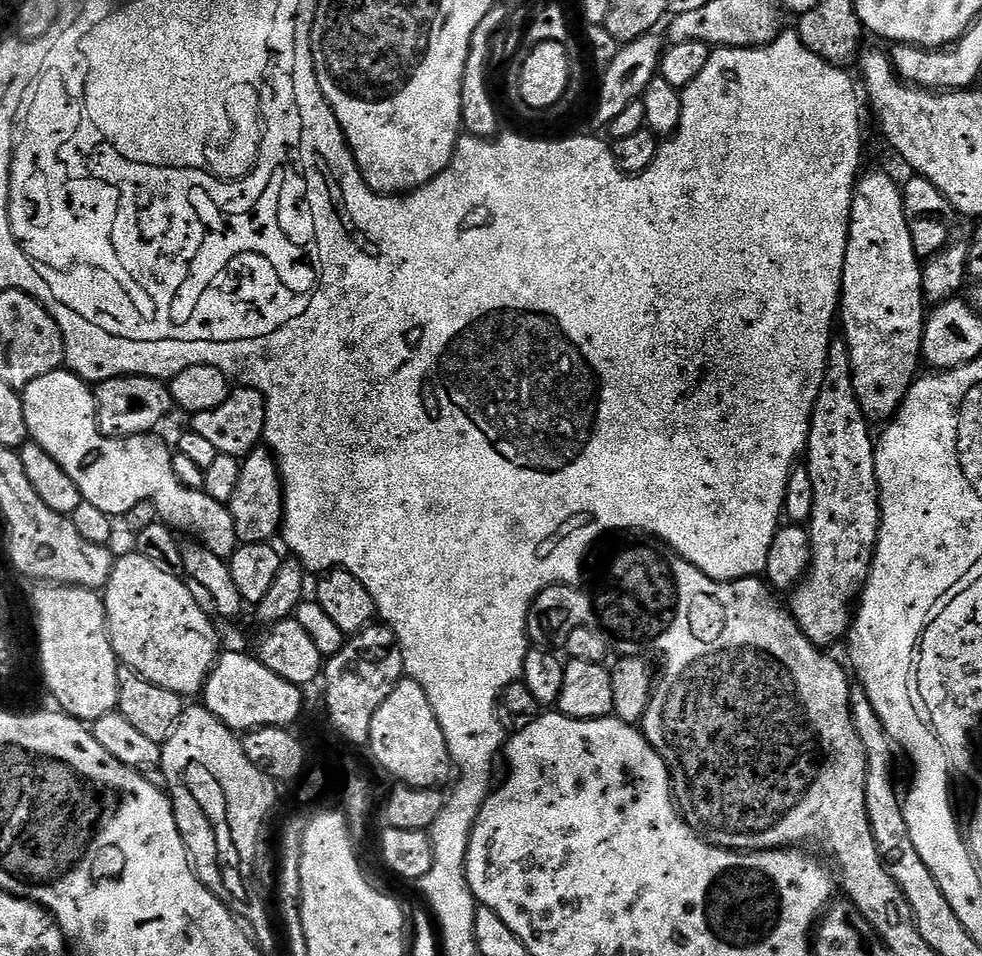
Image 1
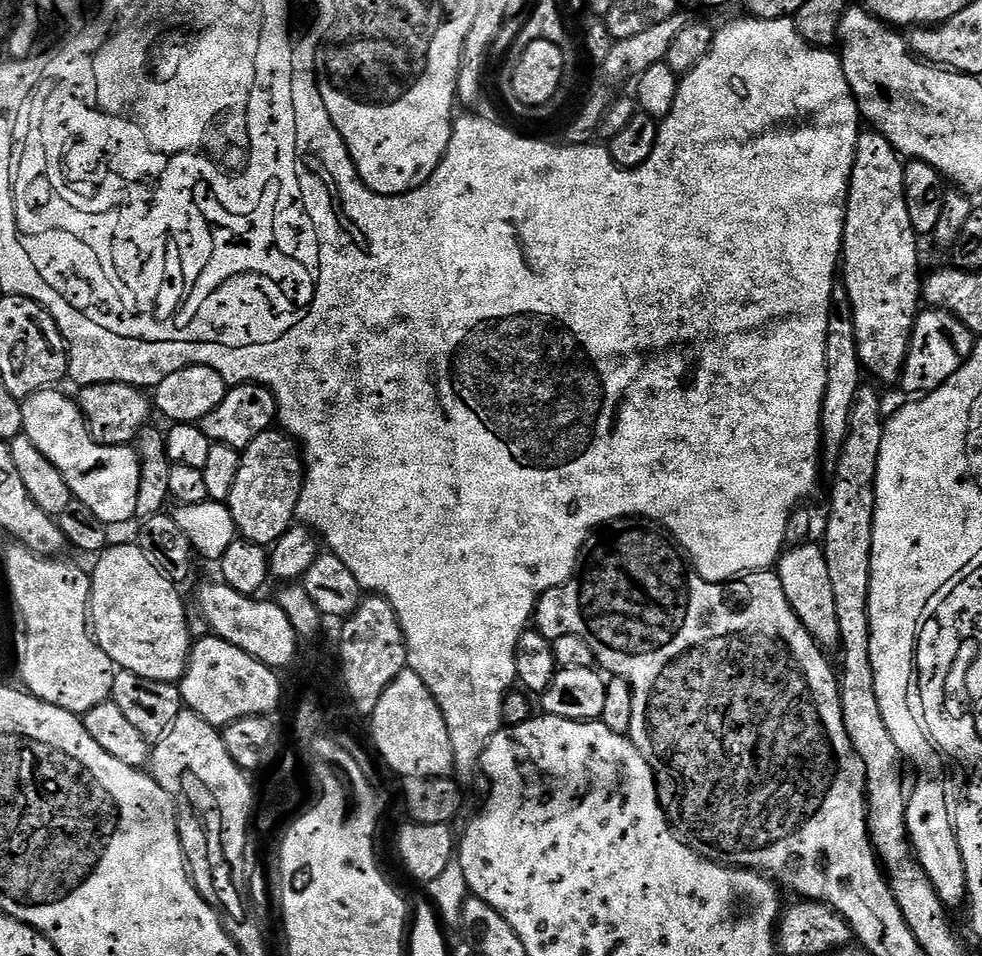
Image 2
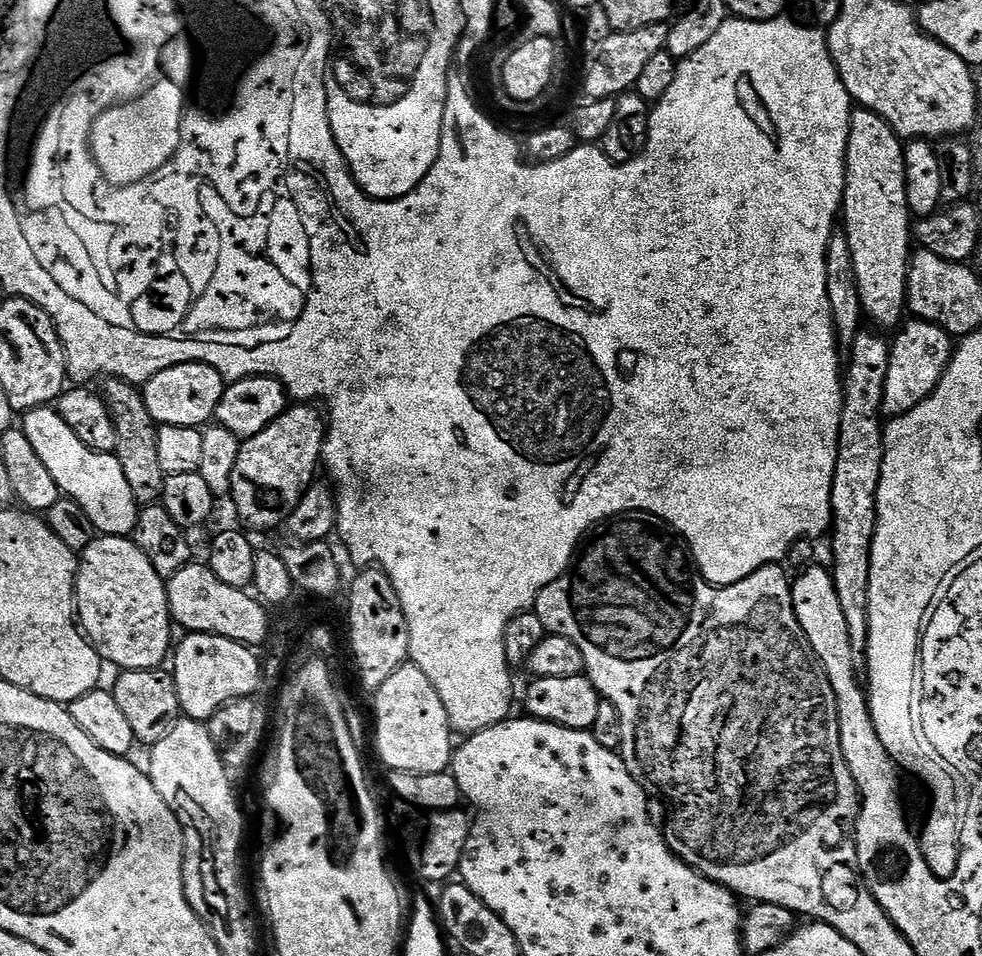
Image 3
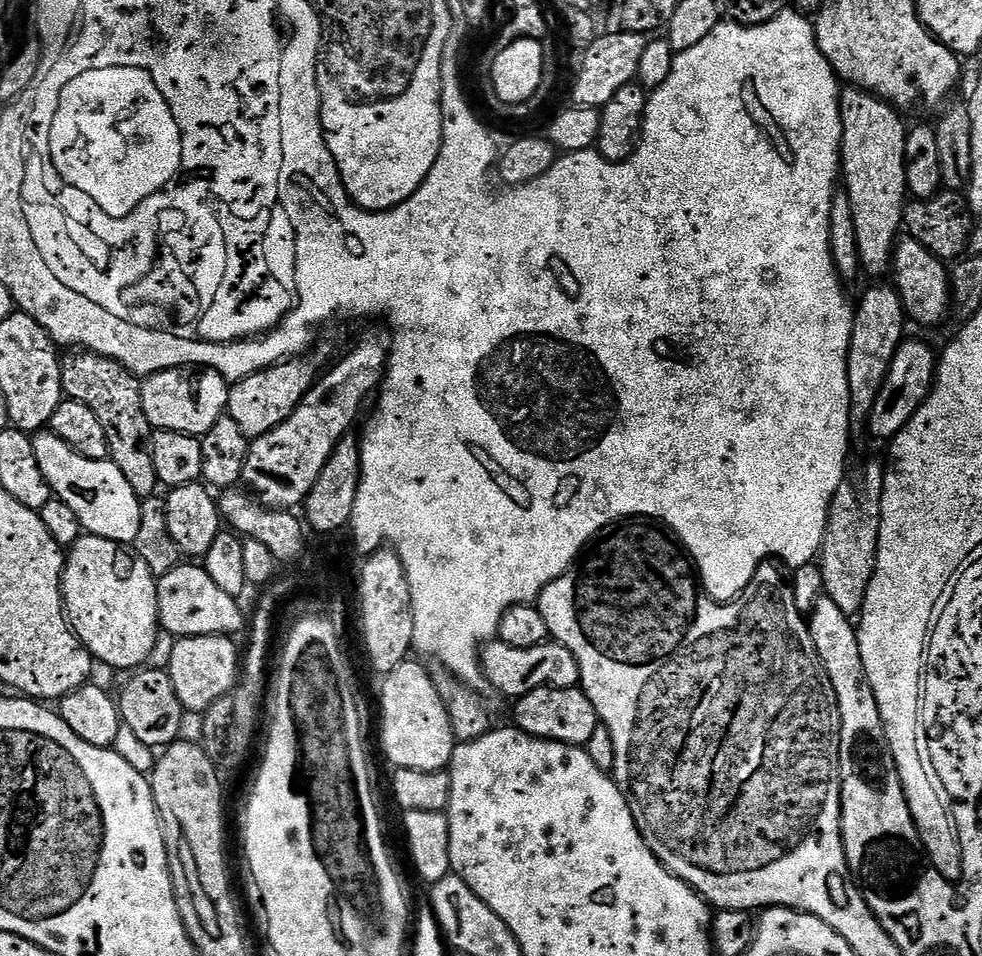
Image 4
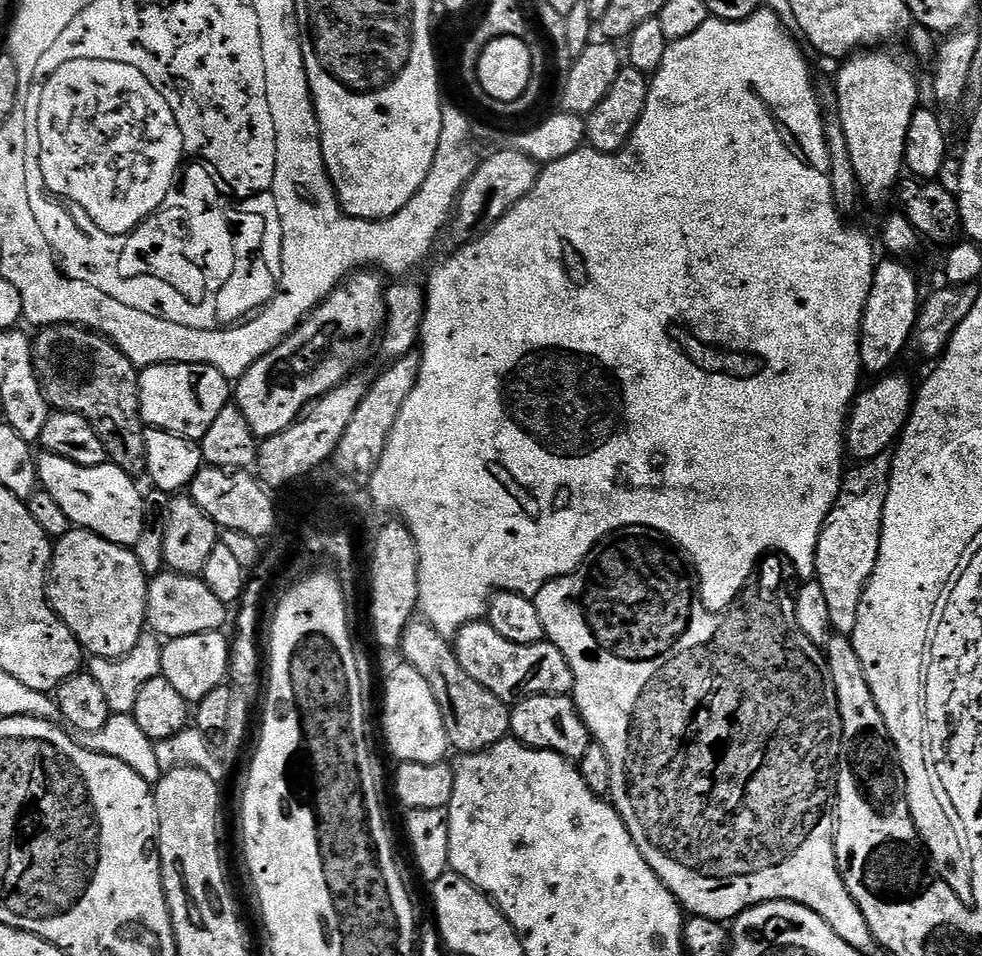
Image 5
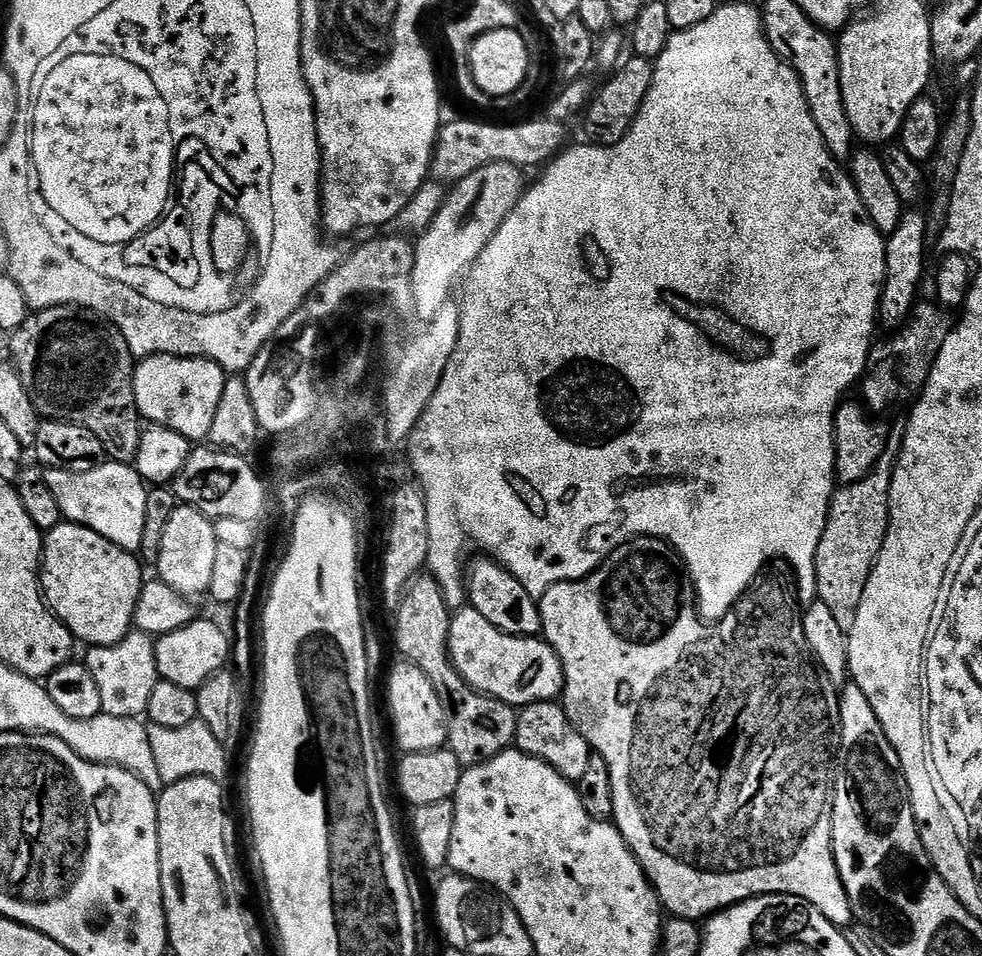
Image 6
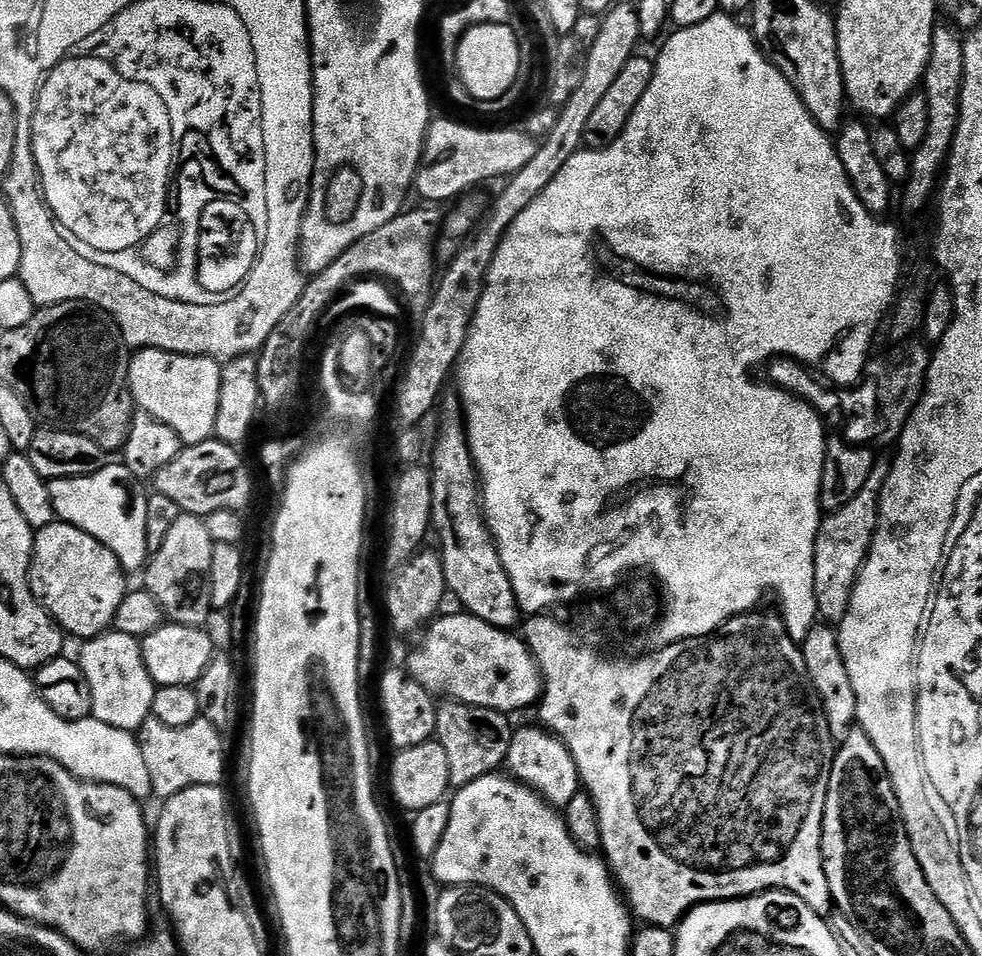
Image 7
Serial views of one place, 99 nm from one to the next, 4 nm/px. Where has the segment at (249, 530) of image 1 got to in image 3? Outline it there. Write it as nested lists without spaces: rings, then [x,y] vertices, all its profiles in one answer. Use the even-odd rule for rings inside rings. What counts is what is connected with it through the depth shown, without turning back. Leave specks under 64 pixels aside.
[[[300,402],[285,408],[284,413],[275,422],[266,426],[266,430],[262,430],[262,434],[254,434],[254,438],[241,443],[238,450],[238,462],[234,465],[230,503],[236,507],[237,514],[250,527],[276,528],[279,524],[280,527],[287,525],[290,514],[294,514],[298,502],[302,502],[306,490],[317,479],[316,468],[318,472],[322,464],[325,435],[325,413],[311,403]]]

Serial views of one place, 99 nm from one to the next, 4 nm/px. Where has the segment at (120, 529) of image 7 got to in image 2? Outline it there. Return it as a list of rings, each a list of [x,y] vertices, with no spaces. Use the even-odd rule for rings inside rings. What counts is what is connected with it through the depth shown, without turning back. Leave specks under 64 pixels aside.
[[[43,388],[40,392],[35,392],[32,396],[27,396],[21,403],[22,422],[24,423],[23,435],[30,438],[30,442],[34,442],[34,446],[38,446],[38,450],[42,450],[42,454],[46,454],[46,458],[50,458],[50,462],[54,462],[56,469],[62,474],[62,478],[66,478],[66,482],[70,486],[73,497],[79,503],[90,506],[90,510],[94,510],[94,514],[98,514],[98,518],[103,524],[115,526],[115,524],[124,524],[130,521],[136,515],[136,503],[138,502],[138,482],[140,481],[140,455],[132,446],[106,446],[96,441],[88,432],[88,424],[84,420],[84,415],[80,413],[79,403],[75,399],[72,400],[66,393],[60,392],[56,388]]]

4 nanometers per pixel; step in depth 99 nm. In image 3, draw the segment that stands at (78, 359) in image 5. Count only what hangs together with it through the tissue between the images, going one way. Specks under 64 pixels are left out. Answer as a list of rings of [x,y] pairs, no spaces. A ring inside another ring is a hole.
[[[109,379],[102,389],[112,419],[116,422],[116,451],[120,459],[122,474],[126,474],[126,482],[130,482],[130,494],[134,494],[137,505],[161,503],[164,494],[165,474],[162,462],[158,459],[158,427],[154,418],[150,418],[150,410],[146,410],[141,389],[125,380]]]

